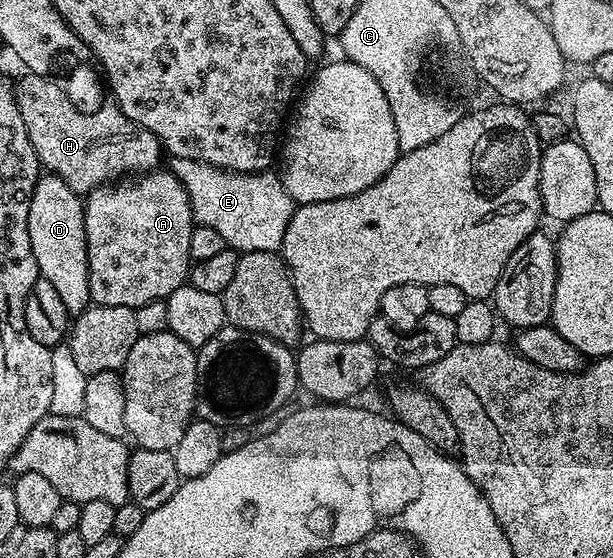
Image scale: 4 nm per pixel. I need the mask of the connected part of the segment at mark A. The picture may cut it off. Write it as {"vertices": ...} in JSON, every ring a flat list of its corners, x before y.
{"vertices":[[161,170,146,171,140,177,125,177,116,185,96,187,84,200,89,298,98,307,147,305,147,301,166,300,175,289,186,286,191,266,191,233,195,226,191,201,187,189,175,178,172,170]]}

